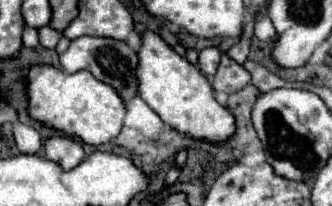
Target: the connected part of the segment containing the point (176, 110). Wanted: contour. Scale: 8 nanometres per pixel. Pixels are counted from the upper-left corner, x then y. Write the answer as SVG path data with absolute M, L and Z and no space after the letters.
M146 30L142 34L142 46L138 50L138 56L140 56L140 64L136 66L136 78L140 80L138 84L138 96L172 128L180 130L182 134L186 136L192 136L192 138L202 138L202 140L208 140L208 142L220 142L220 140L226 140L228 136L234 134L236 126L234 126L234 116L228 112L228 108L220 106L214 96L212 96L212 86L208 84L206 76L198 70L198 66L190 64L184 56L176 54L156 32L150 32Z

